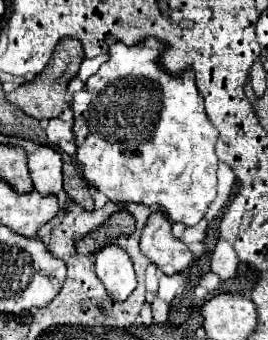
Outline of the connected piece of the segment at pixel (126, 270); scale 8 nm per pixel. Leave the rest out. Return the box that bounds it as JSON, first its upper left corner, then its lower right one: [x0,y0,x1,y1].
[95,245,137,301]

